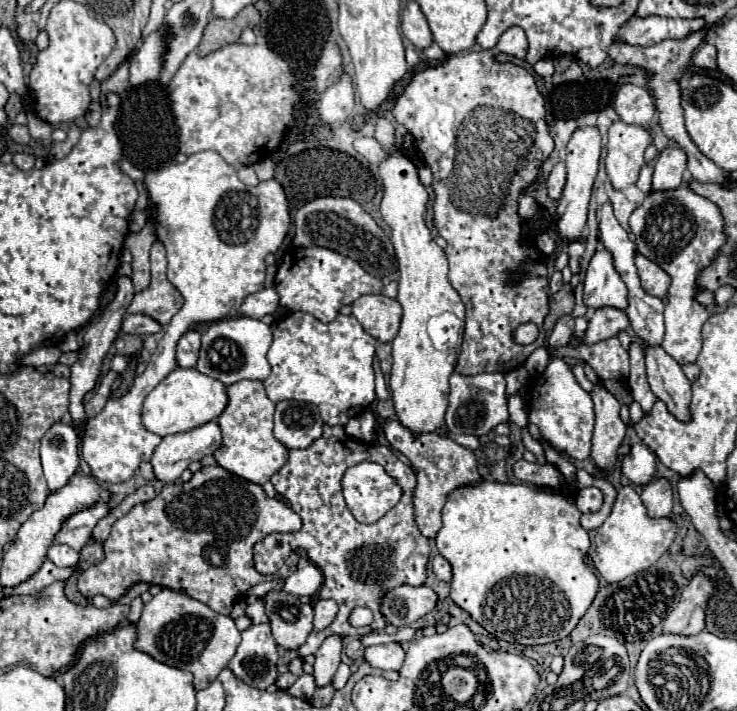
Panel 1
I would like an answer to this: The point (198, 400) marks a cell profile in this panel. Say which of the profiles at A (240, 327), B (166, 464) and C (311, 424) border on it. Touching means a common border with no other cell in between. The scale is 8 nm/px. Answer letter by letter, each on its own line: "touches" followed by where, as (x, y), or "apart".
A: touches (210, 376)
B: touches (189, 429)
C: apart

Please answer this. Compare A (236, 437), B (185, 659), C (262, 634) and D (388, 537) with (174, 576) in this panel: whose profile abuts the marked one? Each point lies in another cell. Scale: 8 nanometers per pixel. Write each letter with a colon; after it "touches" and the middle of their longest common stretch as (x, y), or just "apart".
A: touches (238, 476)
B: touches (197, 600)
C: apart
D: touches (273, 533)

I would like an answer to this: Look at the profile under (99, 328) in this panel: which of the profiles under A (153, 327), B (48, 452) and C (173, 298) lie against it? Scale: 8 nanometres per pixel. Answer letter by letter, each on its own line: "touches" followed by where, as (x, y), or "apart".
A: touches (122, 322)
B: touches (74, 429)
C: touches (129, 303)

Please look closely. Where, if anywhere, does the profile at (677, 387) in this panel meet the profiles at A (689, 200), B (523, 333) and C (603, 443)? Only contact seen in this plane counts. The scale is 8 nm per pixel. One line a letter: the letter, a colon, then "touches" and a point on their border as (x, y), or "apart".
A: touches (670, 356)
B: apart
C: apart

